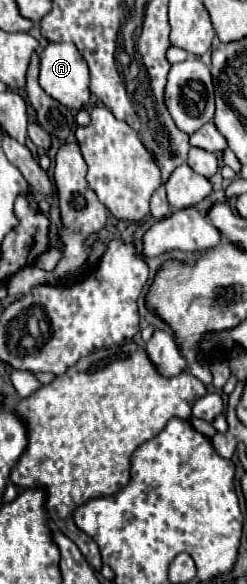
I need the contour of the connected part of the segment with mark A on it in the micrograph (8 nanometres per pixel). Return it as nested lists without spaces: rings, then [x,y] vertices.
[[[50,42],[42,54],[40,54],[40,86],[44,88],[46,94],[50,94],[54,100],[68,108],[80,110],[88,98],[88,66],[86,60],[80,56],[78,48],[72,42]]]

